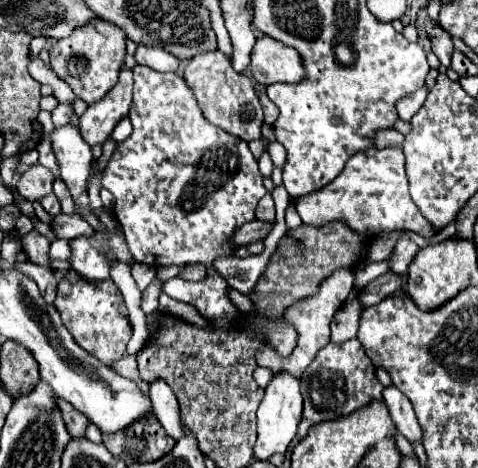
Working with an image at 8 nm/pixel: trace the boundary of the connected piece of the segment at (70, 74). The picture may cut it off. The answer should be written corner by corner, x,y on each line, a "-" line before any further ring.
92,19
88,25
74,29
72,35
52,45
50,67
60,79
64,79
72,87
76,97
90,105
102,99
116,85
118,73
126,57
126,41
126,33
122,29
116,29
116,25
104,19

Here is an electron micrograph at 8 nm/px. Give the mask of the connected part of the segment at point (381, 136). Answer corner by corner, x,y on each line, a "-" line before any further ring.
394,128
384,129
376,133
374,137
375,146
377,148
385,148
391,145
400,145
404,141
404,135

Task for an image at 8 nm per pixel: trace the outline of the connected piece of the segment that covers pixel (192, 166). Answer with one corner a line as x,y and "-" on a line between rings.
136,65
136,67
134,67
134,101
132,101
132,105
130,105
130,121
132,121
132,127
134,127
132,135
130,135
126,141
122,141
122,143
116,145
112,157
108,159
106,167
100,171
98,177
100,177
100,185
114,195
114,213
116,213
116,219
120,221
120,225
122,225
122,229
124,229
126,243
128,243
128,247
132,249
132,257
134,257
136,261
140,261
140,263
150,265
150,267
160,267
160,265
188,265
188,263
202,263
202,265
206,265
206,269
208,269
206,279
202,279
202,281
198,281
198,283
194,283
194,281
184,281
184,279
170,279
170,281
166,281
166,285
164,285
164,287
166,287
166,289
164,289
166,295
170,295
170,297
176,299
176,301
194,305
194,307
198,309
198,313
204,315
204,317
208,317
208,319
216,319
216,317
236,319
236,317
240,315
240,311
238,311
238,307
236,307
236,305
230,301
230,297
228,297
230,285
228,285
226,279
214,269
212,263
214,263
218,257
230,257
230,255
234,255
234,251
238,249
238,245
234,245
234,241
232,241
234,231
236,231
238,227
242,227
244,223
248,223
248,221
254,219
254,211
256,211
258,201
268,193
266,187
262,185
262,175
260,175
260,171
258,171
258,161
256,161
254,155
250,153
246,141
240,141
240,137
232,137
232,133
224,133
224,129
214,127
212,123
206,121
206,117
200,113
200,107
196,105
196,97
194,97
194,93
192,93
192,89
188,89
188,83
186,83
180,75
176,75
176,73
160,73
160,71
154,71
154,69
144,67
144,65

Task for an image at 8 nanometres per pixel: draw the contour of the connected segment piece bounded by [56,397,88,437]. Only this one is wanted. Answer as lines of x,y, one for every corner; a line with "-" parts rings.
56,397
56,405
62,411
68,433
72,437
82,437
86,431
86,425
88,425
88,419
84,417
84,413
80,413
78,409
72,409
72,405
68,405
66,401
60,401
60,397

